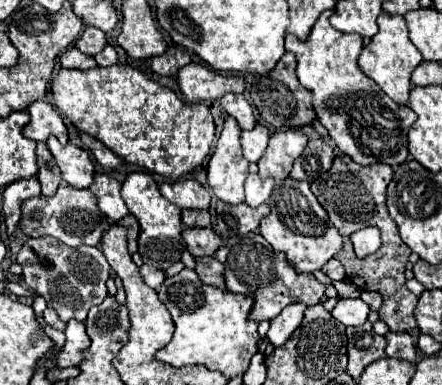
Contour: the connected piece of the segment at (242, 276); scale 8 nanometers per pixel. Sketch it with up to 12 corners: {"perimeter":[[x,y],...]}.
{"perimeter":[[260,233],[216,251],[226,289],[254,297],[252,321],[290,303],[312,307],[324,285],[298,273]]}

